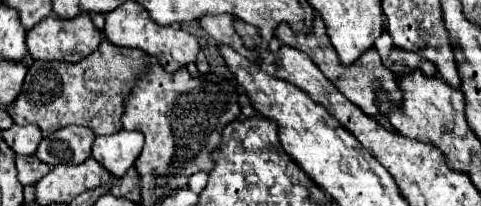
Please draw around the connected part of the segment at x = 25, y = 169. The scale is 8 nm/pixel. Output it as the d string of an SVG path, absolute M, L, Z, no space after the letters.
M16 156L16 168L18 168L18 180L24 186L36 184L44 174L50 172L50 168L36 156Z

